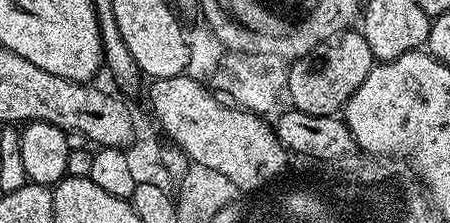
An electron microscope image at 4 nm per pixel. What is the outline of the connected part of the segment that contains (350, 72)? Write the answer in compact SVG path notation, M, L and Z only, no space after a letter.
M346 31L327 38L319 43L311 51L307 51L301 58L294 60L287 69L287 97L291 100L292 108L303 111L307 115L319 115L320 117L332 117L344 110L345 104L359 91L359 83L367 79L372 71L375 58L371 55L371 47L367 47L367 39L360 31Z

